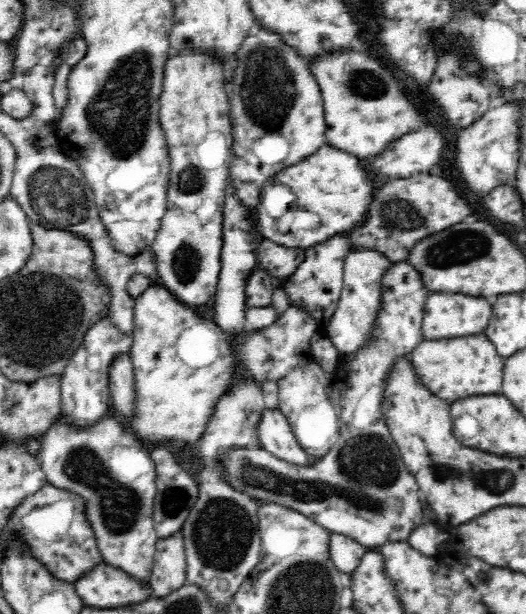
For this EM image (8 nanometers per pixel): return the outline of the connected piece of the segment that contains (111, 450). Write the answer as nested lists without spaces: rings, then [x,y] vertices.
[[[60,412],[60,416],[51,422],[46,432],[39,438],[37,454],[42,470],[50,483],[76,491],[86,499],[86,515],[94,529],[104,562],[124,571],[130,570],[130,574],[136,574],[134,577],[149,582],[155,546],[159,539],[153,521],[154,500],[157,494],[156,463],[148,454],[144,442],[138,440],[132,432],[126,432],[116,414],[109,413],[91,425],[82,427],[68,421],[68,417]]]

